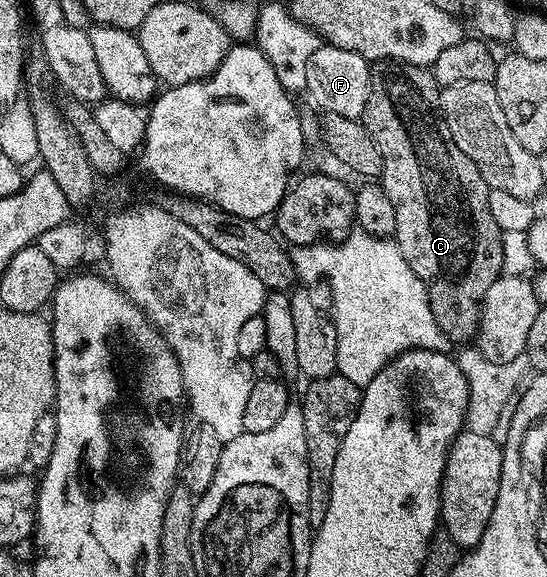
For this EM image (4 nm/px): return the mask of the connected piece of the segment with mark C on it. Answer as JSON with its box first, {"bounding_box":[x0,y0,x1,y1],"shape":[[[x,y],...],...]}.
{"bounding_box":[362,60,504,344],"shape":[[[391,60],[371,63],[370,92],[362,123],[382,156],[378,182],[394,206],[395,244],[414,276],[422,280],[438,328],[442,328],[449,343],[468,344],[475,339],[480,305],[484,303],[486,292],[490,284],[500,278],[504,268],[504,235],[490,214],[490,188],[486,180],[482,180],[474,160],[446,137],[438,121],[440,92],[431,69]]]}

